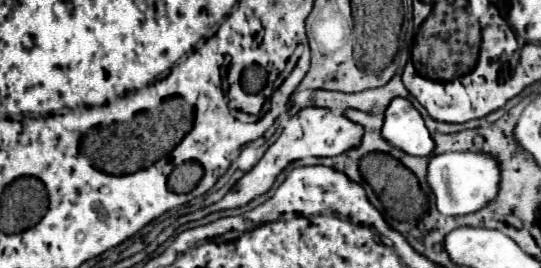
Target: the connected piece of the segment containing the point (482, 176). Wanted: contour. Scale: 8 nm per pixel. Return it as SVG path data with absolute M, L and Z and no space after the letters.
M478 151L432 155L428 165L428 185L436 197L436 207L442 215L466 215L482 209L498 197L500 163L494 155Z

